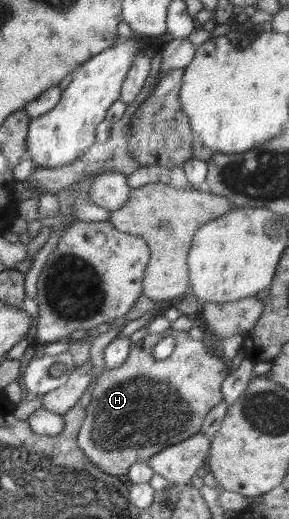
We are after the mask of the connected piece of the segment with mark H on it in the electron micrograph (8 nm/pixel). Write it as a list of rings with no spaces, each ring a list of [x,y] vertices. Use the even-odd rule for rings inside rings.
[[[169,328],[163,333],[148,334],[130,347],[129,358],[123,366],[101,373],[95,381],[91,403],[87,405],[86,418],[77,436],[79,449],[99,470],[111,476],[126,475],[133,463],[147,462],[163,448],[175,445],[201,431],[203,417],[223,401],[221,387],[229,374],[228,360],[219,359],[209,353],[203,341],[192,339],[185,331],[175,332]],[[169,336],[176,339],[171,356],[161,360],[153,358],[153,347]]]

